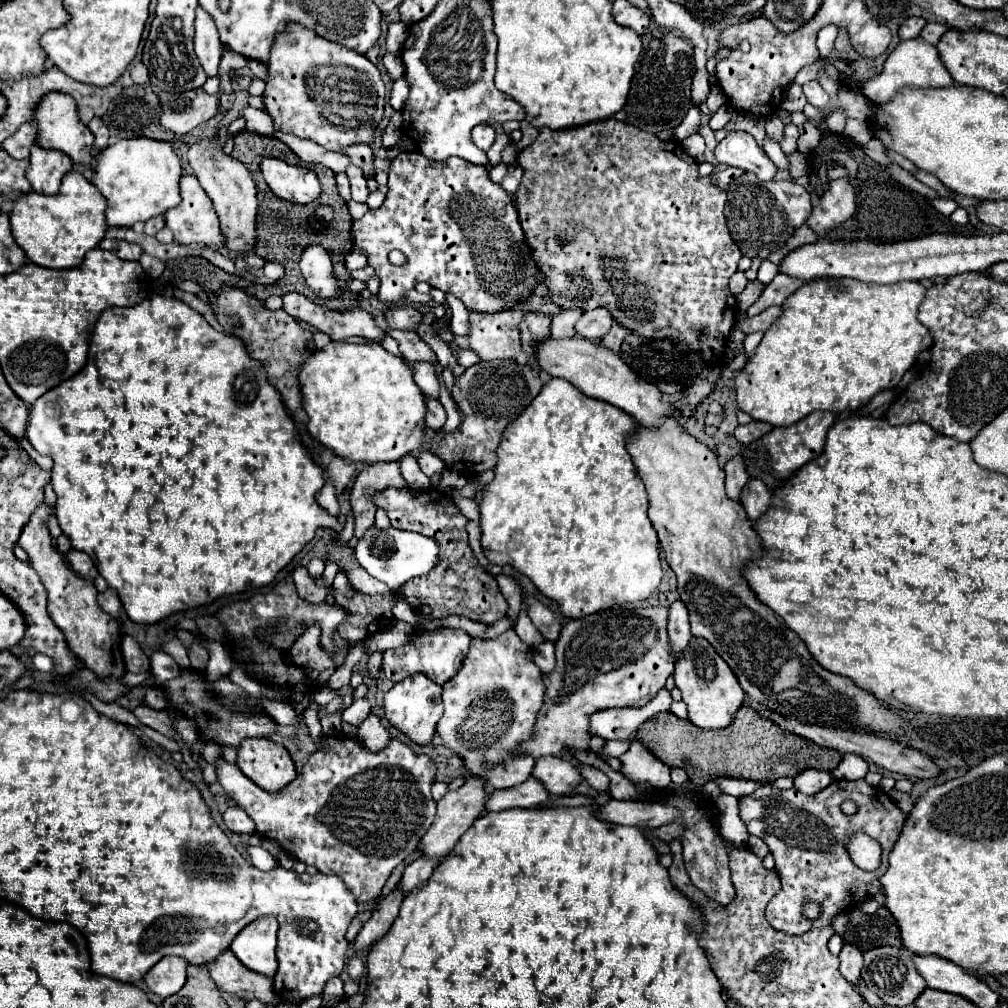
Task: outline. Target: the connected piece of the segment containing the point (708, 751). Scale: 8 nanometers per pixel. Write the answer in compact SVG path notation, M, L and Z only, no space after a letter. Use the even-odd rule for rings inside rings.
M742 706L734 722L724 730L700 730L690 720L676 718L672 712L654 716L644 732L638 732L638 740L654 752L670 768L684 768L690 782L704 786L714 776L730 776L770 784L782 776L796 776L806 768L832 772L840 762L840 752L832 748L820 748L810 740L804 740L792 732L780 730L768 718L760 716L758 710Z

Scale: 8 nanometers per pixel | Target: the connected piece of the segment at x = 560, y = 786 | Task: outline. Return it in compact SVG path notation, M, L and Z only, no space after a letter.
M544 756L544 758L536 760L532 776L538 778L546 786L546 790L556 796L572 792L584 780L580 768L572 766L570 762L562 760L560 756L556 756L556 758Z

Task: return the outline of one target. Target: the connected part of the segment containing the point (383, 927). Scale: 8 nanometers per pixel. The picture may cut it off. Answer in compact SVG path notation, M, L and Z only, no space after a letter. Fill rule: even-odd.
M400 886L390 890L390 894L380 900L378 908L372 912L370 920L364 922L362 930L356 936L356 942L354 942L356 952L360 952L362 948L370 948L380 936L384 936L390 930L392 922L396 920L398 912L400 912L402 900L404 900L404 892L400 890Z

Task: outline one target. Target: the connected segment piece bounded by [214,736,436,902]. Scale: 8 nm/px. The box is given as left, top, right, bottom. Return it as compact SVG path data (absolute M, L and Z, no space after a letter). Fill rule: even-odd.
M324 736L318 750L304 764L302 772L274 794L256 786L238 770L238 766L226 762L224 758L220 758L214 768L226 794L248 812L260 836L278 842L282 850L308 866L316 866L322 874L340 876L358 902L370 902L382 894L388 876L408 854L418 848L418 842L430 828L436 812L436 802L430 798L436 764L428 756L414 754L400 740L390 740L382 752L370 752L358 740L348 736Z

